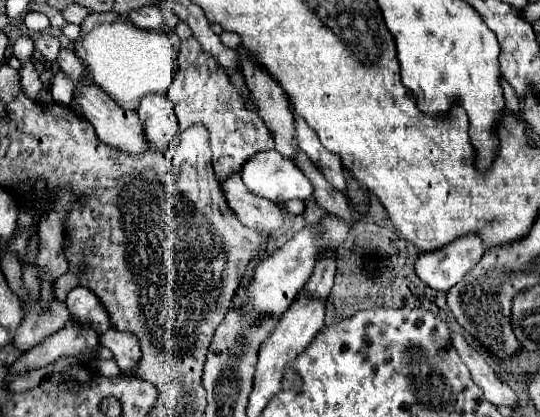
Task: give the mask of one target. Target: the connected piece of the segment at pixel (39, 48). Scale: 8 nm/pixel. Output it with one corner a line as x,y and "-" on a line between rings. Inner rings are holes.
43,34
35,40
35,52
47,62
47,64
53,64
57,54
59,54
59,40
55,36
49,36
49,34

